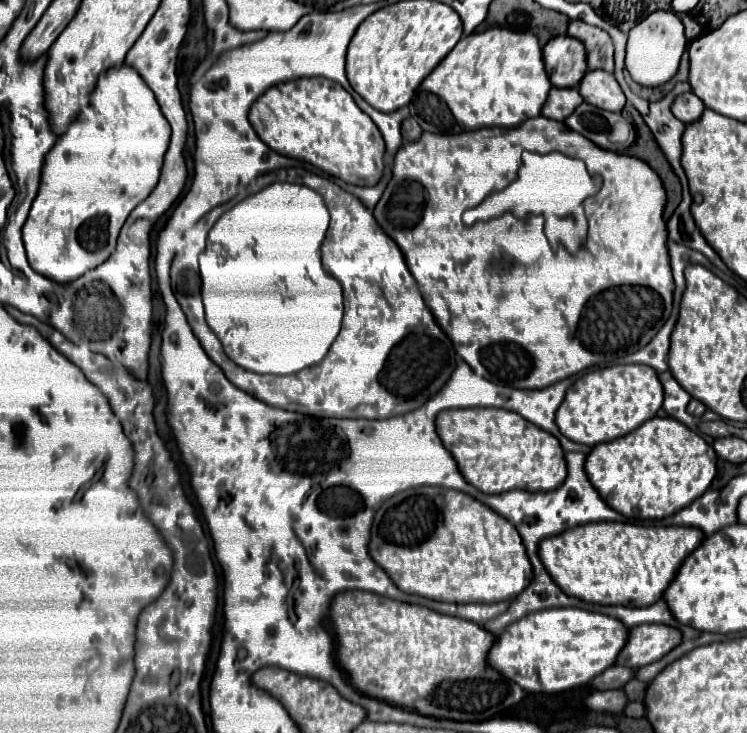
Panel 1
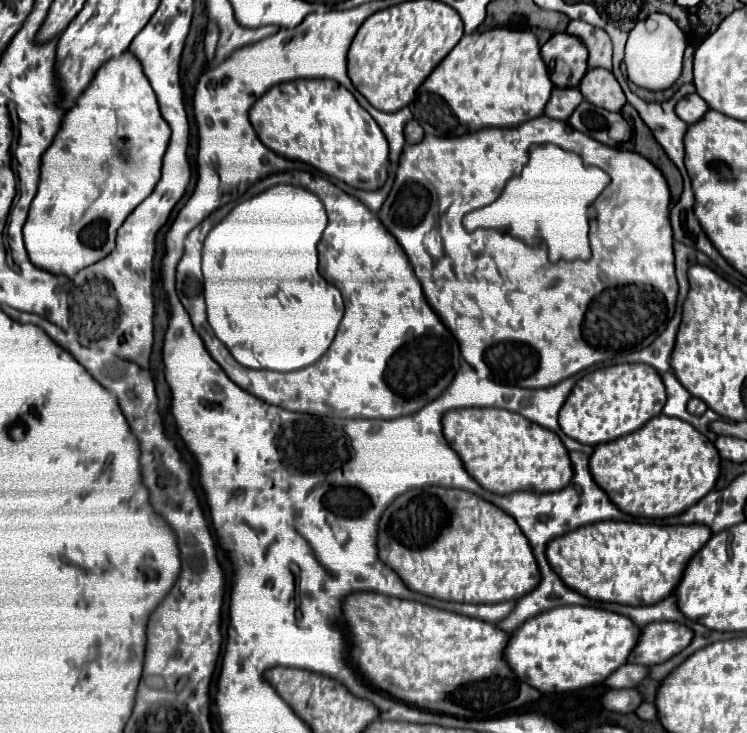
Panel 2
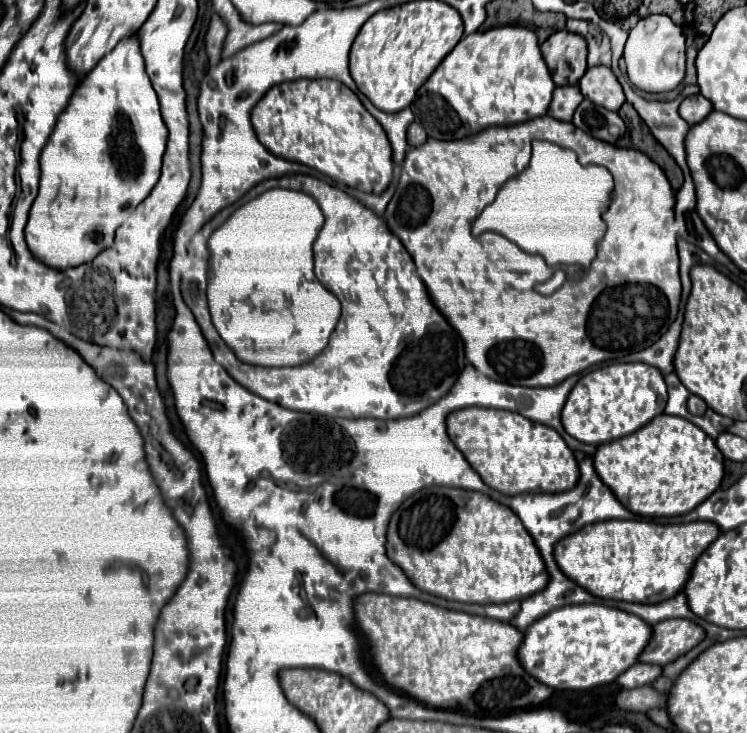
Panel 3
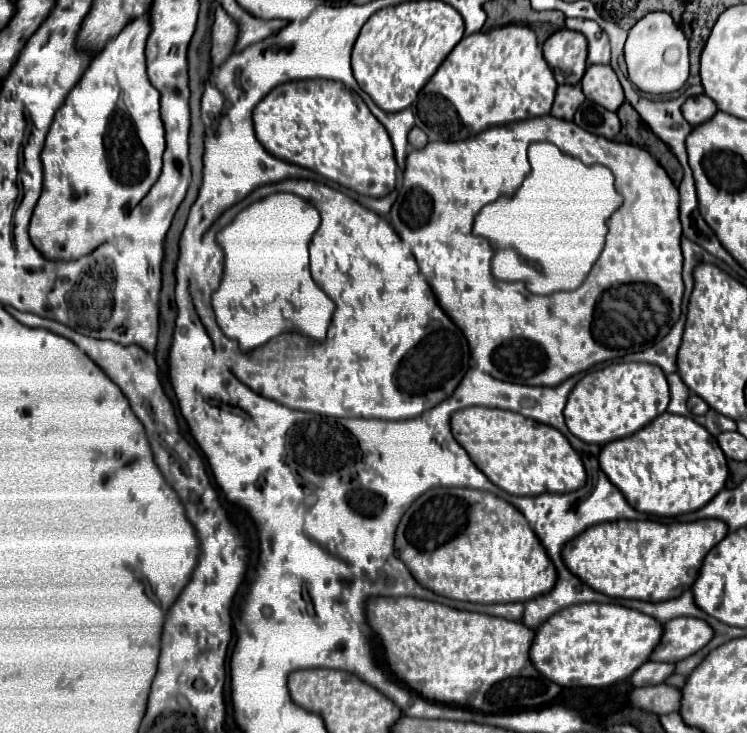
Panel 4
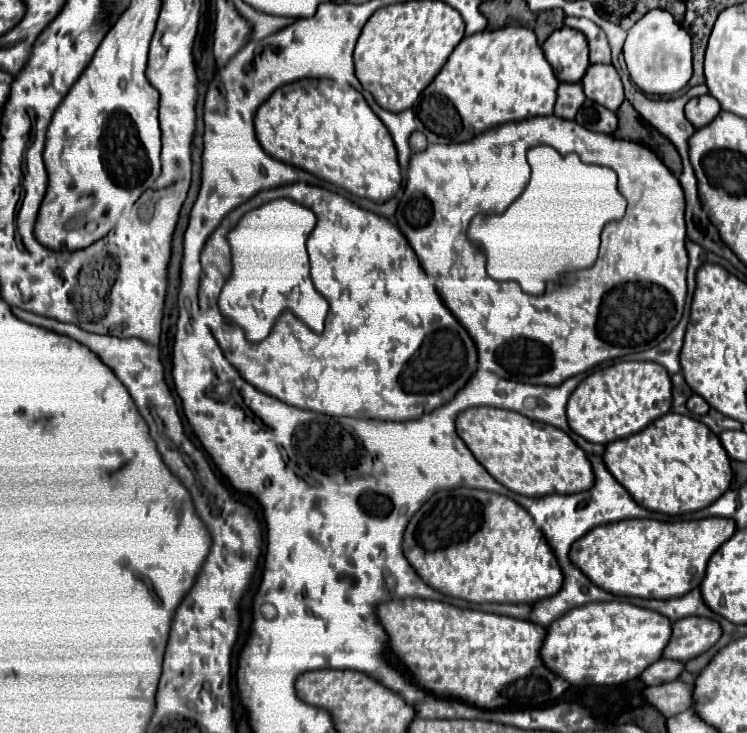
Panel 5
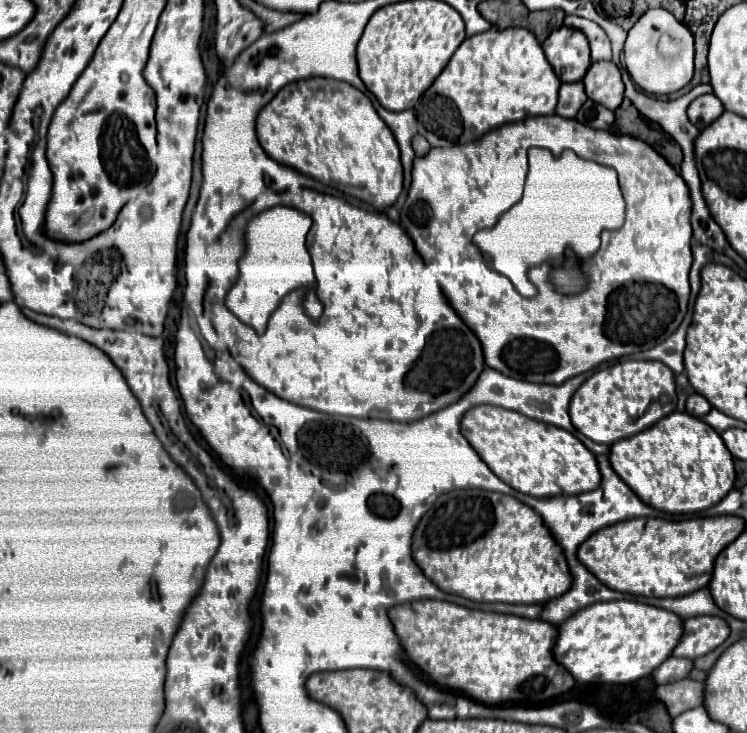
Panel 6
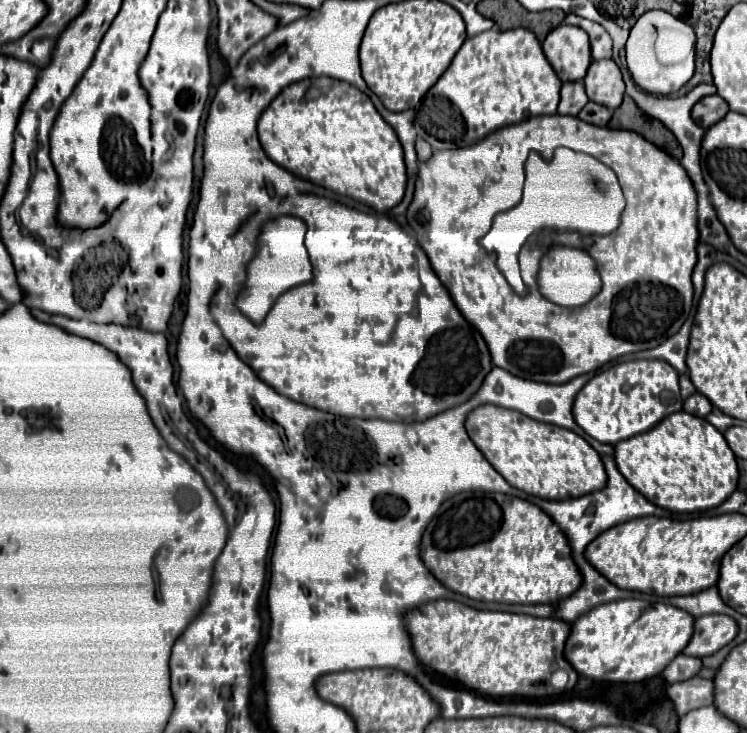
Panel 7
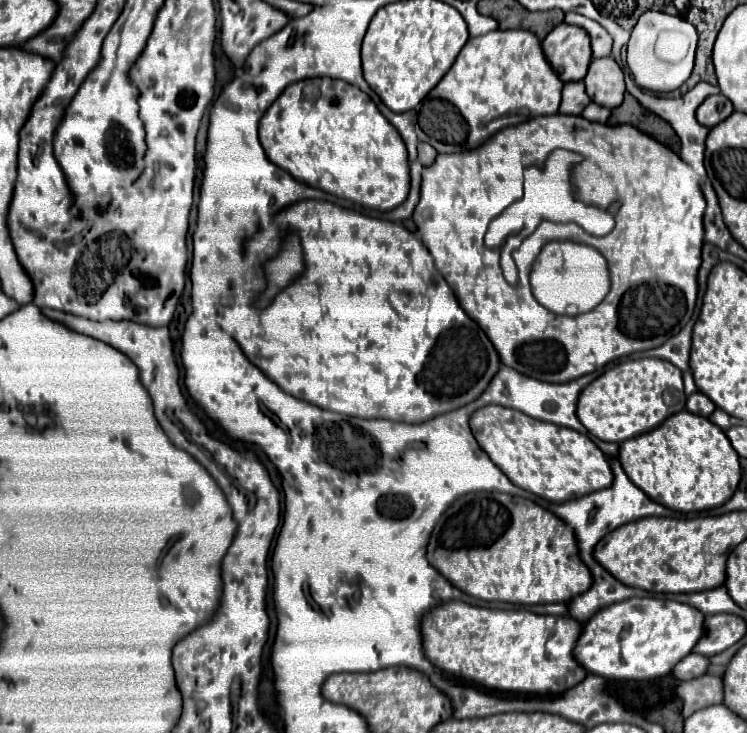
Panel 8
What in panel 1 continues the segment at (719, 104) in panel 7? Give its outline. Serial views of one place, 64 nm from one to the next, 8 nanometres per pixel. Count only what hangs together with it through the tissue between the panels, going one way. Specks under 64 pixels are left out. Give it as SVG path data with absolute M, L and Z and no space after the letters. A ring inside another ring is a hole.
M686 92L686 94L676 96L676 100L672 104L672 112L680 122L690 124L702 116L704 102L700 98L696 98L692 92Z

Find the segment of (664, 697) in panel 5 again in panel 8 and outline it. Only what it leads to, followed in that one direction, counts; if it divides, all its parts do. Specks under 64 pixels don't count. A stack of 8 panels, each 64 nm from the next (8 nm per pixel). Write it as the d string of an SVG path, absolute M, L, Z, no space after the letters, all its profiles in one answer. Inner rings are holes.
M698 676L688 682L680 682L676 686L678 698L682 698L682 716L690 716L692 712L722 704L722 678L716 676Z

